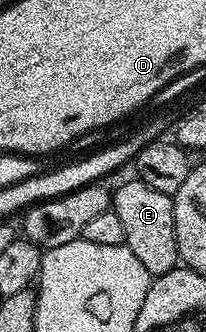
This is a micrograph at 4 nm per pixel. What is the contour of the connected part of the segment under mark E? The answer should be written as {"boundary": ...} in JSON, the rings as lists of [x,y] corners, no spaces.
{"boundary":[[[134,176],[131,177],[131,182],[122,182],[118,187],[113,187],[112,209],[116,212],[116,216],[120,216],[120,224],[124,228],[124,244],[132,252],[132,256],[136,256],[136,260],[140,260],[144,268],[148,268],[150,275],[163,274],[179,265],[180,259],[176,244],[176,212],[171,195],[156,192],[156,188],[148,188],[148,184],[144,184]]]}

